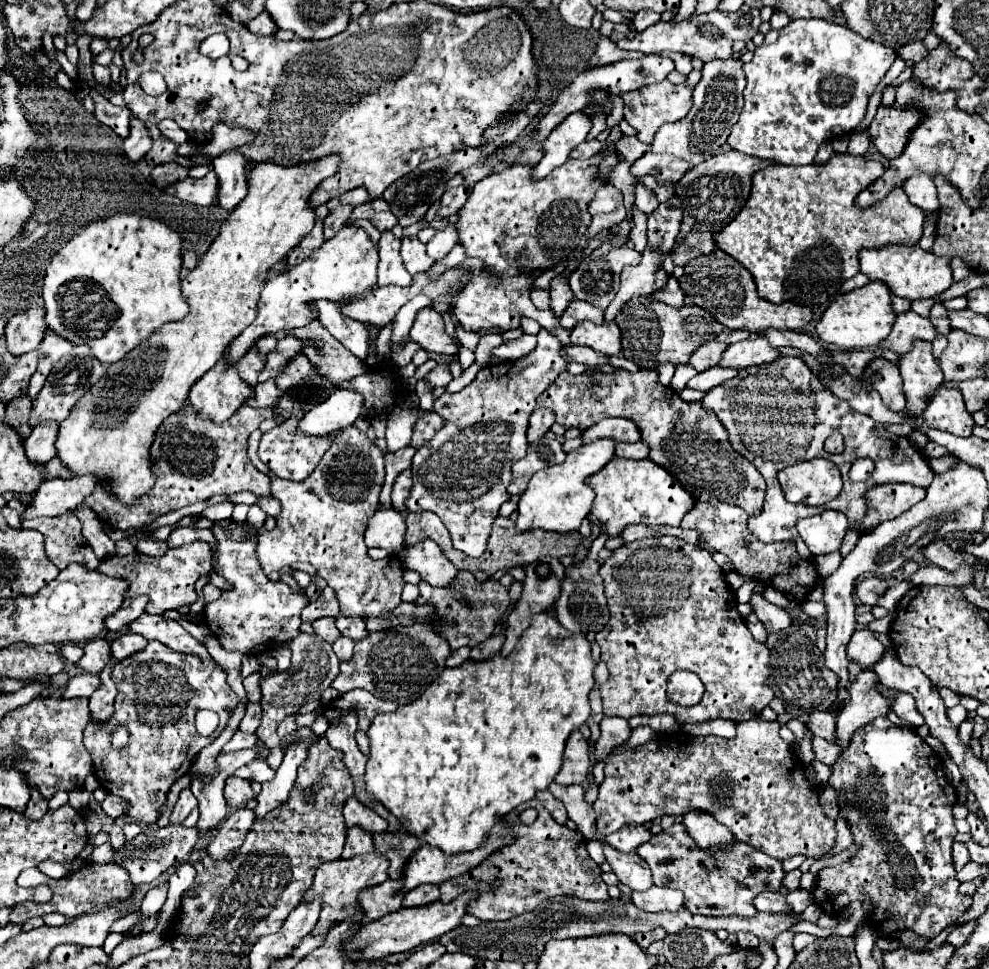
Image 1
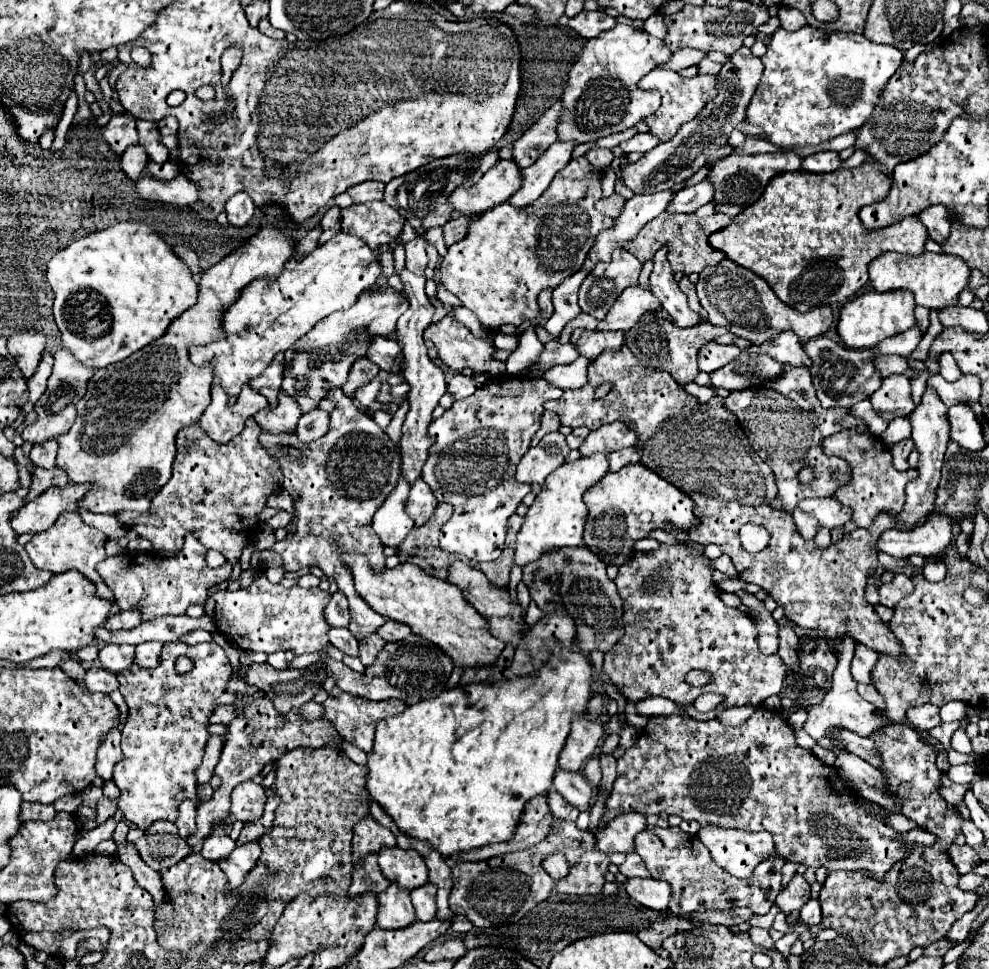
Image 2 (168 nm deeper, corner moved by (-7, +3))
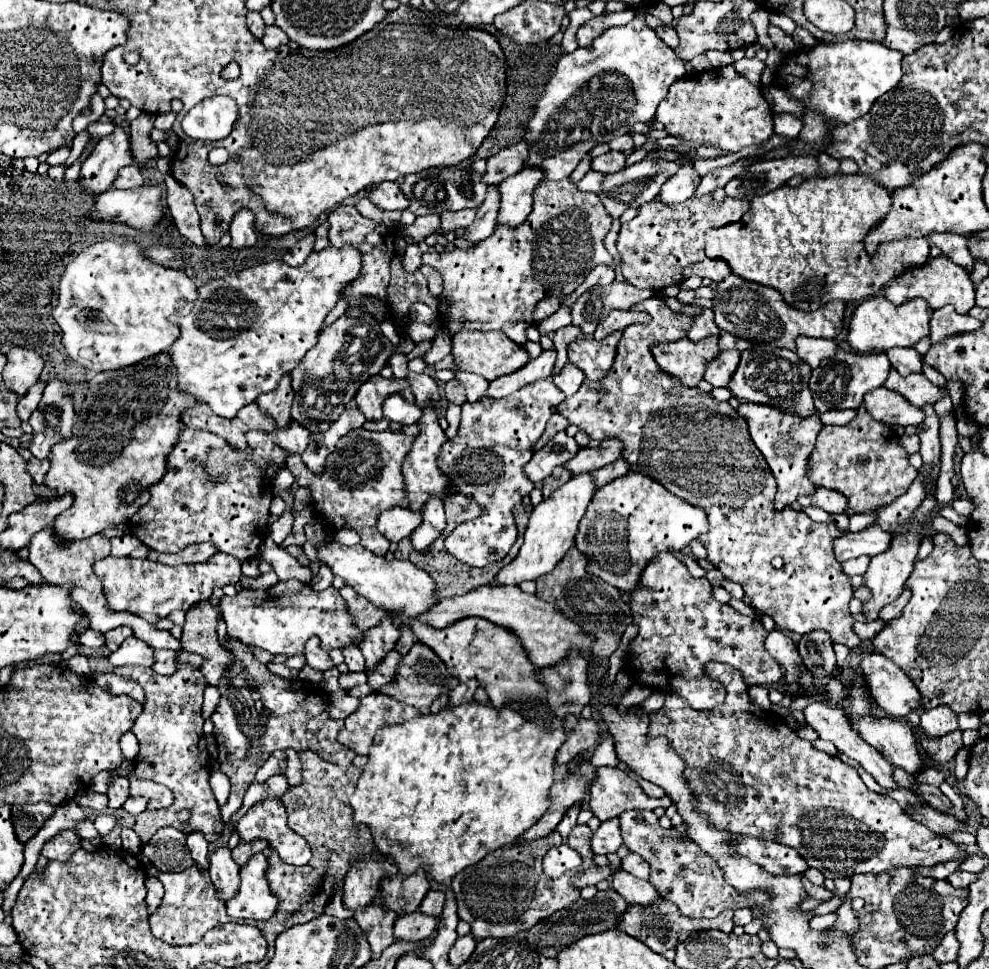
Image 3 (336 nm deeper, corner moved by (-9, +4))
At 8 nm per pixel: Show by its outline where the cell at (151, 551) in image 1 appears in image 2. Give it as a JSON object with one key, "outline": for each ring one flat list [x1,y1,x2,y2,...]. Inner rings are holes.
{"outline":[[250,418,242,434,230,444,216,444,200,426,188,426,178,432,176,460,172,478,152,498,148,512,120,512,118,520,140,538,152,542,155,553,180,550,188,532,196,534,206,548,220,550,230,564,240,560,250,536,258,532,258,514,268,496,282,488,282,470,274,456,260,446,258,424]]}

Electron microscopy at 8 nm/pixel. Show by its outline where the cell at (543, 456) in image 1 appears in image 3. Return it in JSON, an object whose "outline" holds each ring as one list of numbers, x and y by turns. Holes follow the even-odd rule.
{"outline":[[564,431,556,433,540,451,534,451,532,459,526,463,524,473,530,481,544,481,556,465,566,463,578,453,578,443,574,437,568,437]]}

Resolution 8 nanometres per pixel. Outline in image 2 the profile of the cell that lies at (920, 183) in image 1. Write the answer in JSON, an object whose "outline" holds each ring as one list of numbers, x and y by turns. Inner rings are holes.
{"outline":[[926,208,926,212,922,212,918,218,928,228,928,236,934,242,946,242,946,236,950,236,950,220,946,216,946,208]]}

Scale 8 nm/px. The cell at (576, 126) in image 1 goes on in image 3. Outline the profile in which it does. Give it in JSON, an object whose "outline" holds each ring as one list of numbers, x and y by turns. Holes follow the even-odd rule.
{"outline":[[524,167,518,175,512,175,500,183,500,211,498,223,518,227,532,211,532,193,542,183,544,171,540,167]]}

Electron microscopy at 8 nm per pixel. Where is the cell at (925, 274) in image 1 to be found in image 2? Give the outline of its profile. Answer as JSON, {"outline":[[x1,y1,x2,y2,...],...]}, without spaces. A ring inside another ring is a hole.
{"outline":[[886,252,870,264,870,282,878,292,890,290,910,290,918,306,926,308,946,308,956,306,960,292,968,286,970,268,962,264,956,256,924,252,920,256,902,256,898,252]]}

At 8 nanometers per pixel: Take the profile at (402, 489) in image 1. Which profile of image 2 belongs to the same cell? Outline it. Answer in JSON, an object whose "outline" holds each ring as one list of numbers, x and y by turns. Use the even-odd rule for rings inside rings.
{"outline":[[416,480,412,484,412,488,410,488,406,510,414,518,414,522,416,522,418,528,424,526,430,520,430,516,436,510,436,506,438,506,438,500,434,498,432,490,428,488,428,484,422,482,422,480]]}

